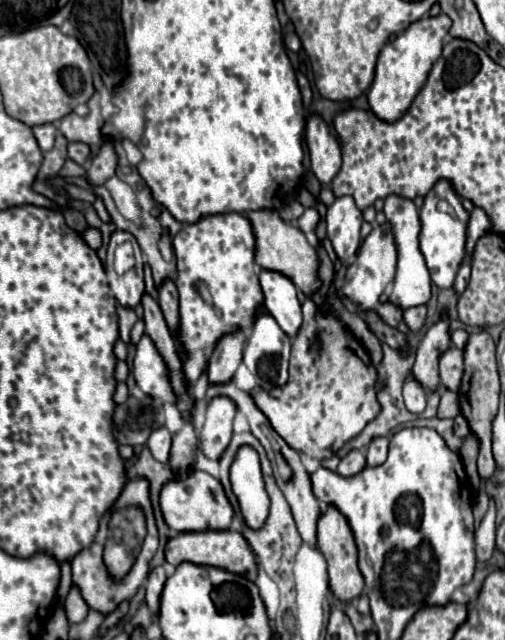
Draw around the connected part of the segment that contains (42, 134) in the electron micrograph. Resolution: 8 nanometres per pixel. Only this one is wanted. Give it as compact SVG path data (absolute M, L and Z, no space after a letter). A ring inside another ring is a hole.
M48 123L48 125L32 127L32 133L34 133L34 137L36 137L36 141L38 141L38 147L40 147L42 151L52 149L52 145L54 145L54 135L56 135L54 125Z

